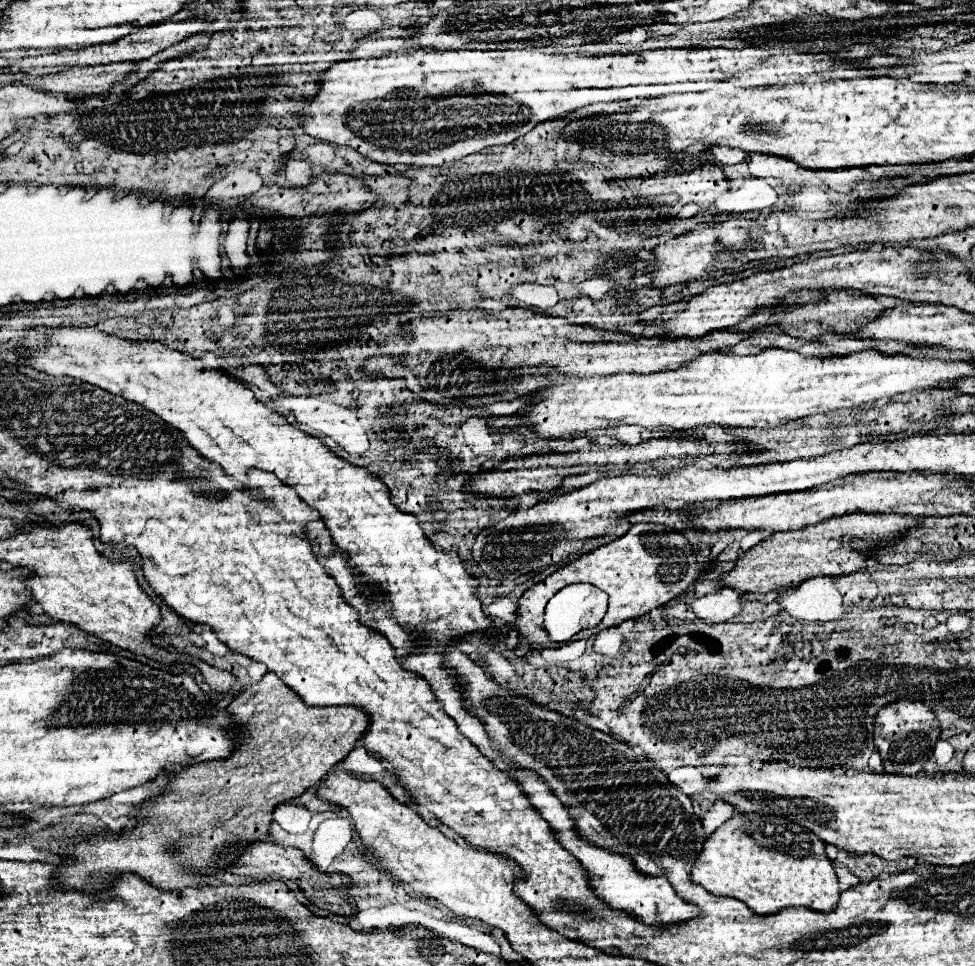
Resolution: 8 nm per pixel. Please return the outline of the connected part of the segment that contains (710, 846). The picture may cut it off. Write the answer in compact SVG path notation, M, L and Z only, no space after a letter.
M736 813L712 835L706 837L690 879L712 895L744 901L760 915L776 913L786 907L806 907L830 913L840 897L838 877L822 843L812 831L776 815L746 817Z

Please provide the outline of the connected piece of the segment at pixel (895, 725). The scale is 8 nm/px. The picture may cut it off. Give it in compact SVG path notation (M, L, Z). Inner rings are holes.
M898 699L886 705L874 717L874 745L884 759L886 773L892 775L916 775L924 769L924 763L932 757L934 743L940 737L940 723L932 709L916 699Z

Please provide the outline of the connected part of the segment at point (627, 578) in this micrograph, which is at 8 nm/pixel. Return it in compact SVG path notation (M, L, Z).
M636 523L624 537L578 557L520 597L518 617L514 623L514 629L518 631L518 645L548 647L544 631L544 609L546 603L556 595L556 591L564 589L566 585L590 583L598 589L604 589L610 603L608 613L602 621L602 629L608 629L620 625L622 621L644 617L648 611L666 605L670 599L678 597L692 583L696 583L706 571L712 571L712 567L712 559L708 559L704 567L700 567L698 551L694 551L682 531L666 525Z

